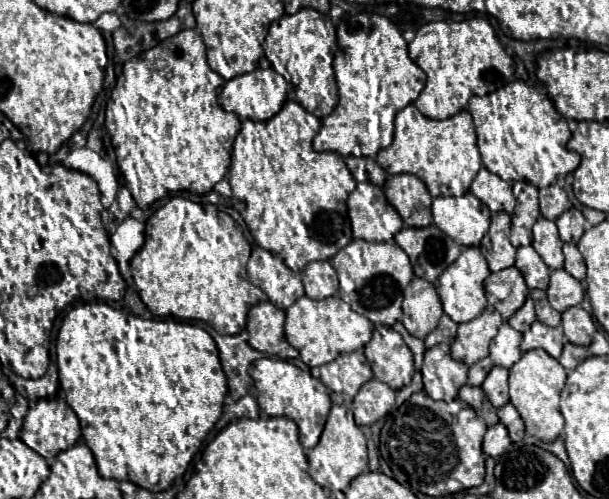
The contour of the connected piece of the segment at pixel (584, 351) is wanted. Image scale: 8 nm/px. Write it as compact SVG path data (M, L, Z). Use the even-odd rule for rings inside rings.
M564 344L562 356L558 358L558 362L566 368L566 372L574 370L582 360L588 358L588 348L586 346L576 346L576 344Z

